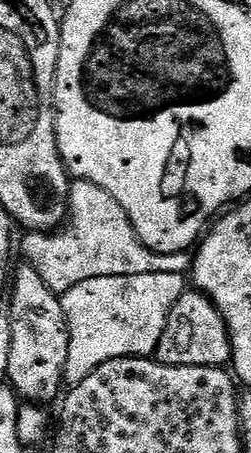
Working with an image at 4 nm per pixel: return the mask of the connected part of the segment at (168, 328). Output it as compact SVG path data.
M185 291L168 313L161 338L157 341L155 360L170 367L224 367L229 364L231 356L228 330L224 328L224 322L212 306L211 300L203 293Z

